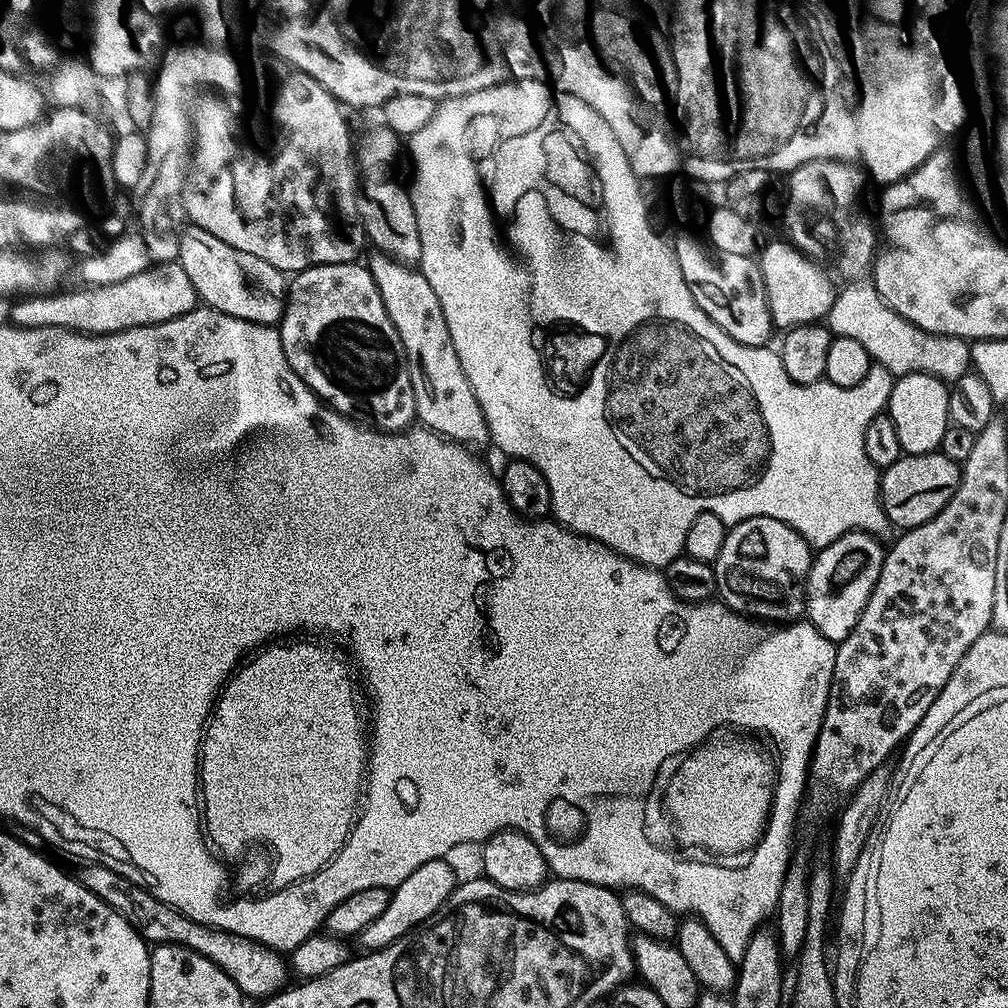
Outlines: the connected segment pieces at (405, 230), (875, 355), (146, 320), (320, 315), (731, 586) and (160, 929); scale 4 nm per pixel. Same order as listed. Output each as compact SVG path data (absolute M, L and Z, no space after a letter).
M384 128L380 132L380 141L376 148L372 148L362 156L362 188L369 201L373 205L380 207L380 212L384 215L384 224L388 227L388 232L392 236L380 236L376 244L381 253L394 256L402 264L409 266L419 265L420 251L422 250L422 238L420 237L420 218L418 208L414 203L414 192L404 181L404 176L400 172L392 172L392 167L396 164L396 159L400 156L400 140L391 132Z
M856 278L845 284L848 285L845 288L841 287L837 291L836 300L830 306L826 317L826 327L833 337L854 338L854 342L858 342L866 350L868 357L879 367L885 368L893 378L921 372L922 374L936 376L945 382L955 382L970 371L971 350L969 341L958 340L955 336L930 334L906 322L905 319L902 319L901 316L886 306L871 279Z
M178 262L157 264L154 268L142 270L125 281L113 285L98 285L96 287L80 286L77 292L55 291L53 294L37 294L15 301L12 308L11 323L17 328L41 328L42 326L58 326L71 332L84 332L88 336L101 336L111 332L125 332L138 326L154 326L158 322L166 322L178 318L187 312L193 312L198 306L194 286L190 286L190 278L186 278L186 270Z
M363 263L315 264L295 273L286 284L284 313L280 316L278 331L282 342L282 354L286 354L288 368L294 370L294 374L298 374L302 382L306 382L306 386L315 394L317 400L339 412L340 415L381 432L402 432L405 428L413 427L416 420L416 403L414 402L414 386L410 386L410 370L404 357L404 347L398 338L398 330L394 330L390 322L390 314L386 314L386 306L382 302L382 294L378 294L378 286L374 282L372 272Z
M751 516L731 525L725 531L722 548L718 550L714 561L716 592L725 608L730 608L742 616L761 622L799 621L805 615L806 609L803 603L797 601L801 599L804 579L808 577L813 555L808 541L803 540L790 525L769 516Z
M95 862L81 864L84 865L81 866L80 872L78 871L80 884L86 886L90 894L102 898L106 906L122 914L122 918L126 918L126 922L130 922L130 926L134 926L137 934L149 945L177 944L194 950L194 954L202 954L202 958L210 958L210 962L214 962L218 970L222 970L232 979L234 986L238 986L238 990L245 997L274 996L289 983L289 965L285 957L273 948L221 928L211 928L202 922L194 922L194 918L186 918L186 914L182 914L174 906L154 898L154 894L150 894L142 886L130 882L125 876L106 866Z

